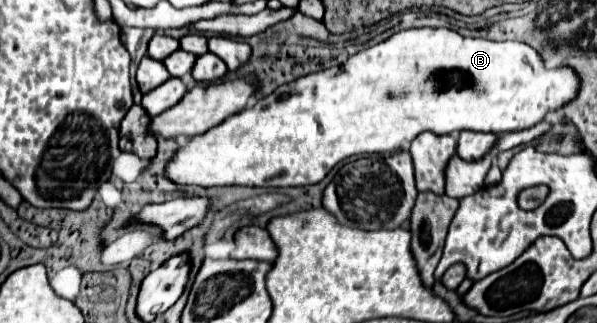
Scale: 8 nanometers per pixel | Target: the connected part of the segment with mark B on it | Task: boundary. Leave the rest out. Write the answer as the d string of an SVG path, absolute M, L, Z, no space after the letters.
M449 28L401 30L385 42L357 52L345 64L307 74L279 86L269 96L245 108L209 132L195 136L177 150L167 164L167 178L177 184L197 186L307 186L321 182L327 172L353 154L395 152L403 144L429 130L449 134L453 130L477 132L519 132L537 126L545 114L561 110L575 98L581 80L569 66L547 68L543 56L525 42L495 42L467 38Z

